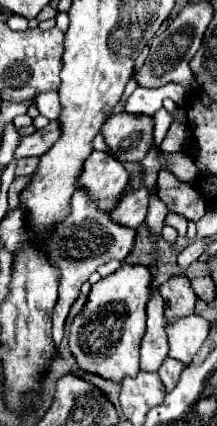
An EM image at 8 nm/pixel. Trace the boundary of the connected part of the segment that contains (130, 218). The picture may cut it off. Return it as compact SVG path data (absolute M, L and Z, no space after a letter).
M140 188L140 190L128 190L118 208L114 208L110 212L112 220L116 220L116 224L124 224L126 228L138 228L144 218L146 218L146 212L148 212L148 200L150 200L150 192L146 188Z

